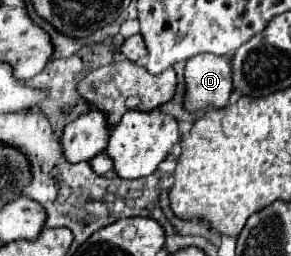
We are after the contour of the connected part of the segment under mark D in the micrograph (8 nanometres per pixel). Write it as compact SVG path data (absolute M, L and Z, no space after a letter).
M198 54L184 66L184 110L222 108L232 94L232 66L228 56Z

